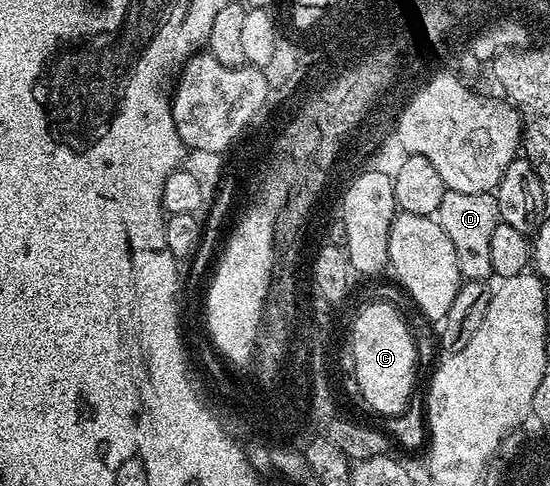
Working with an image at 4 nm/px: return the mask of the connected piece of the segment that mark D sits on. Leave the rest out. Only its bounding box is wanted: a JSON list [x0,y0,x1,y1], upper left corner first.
[437,189,501,281]

